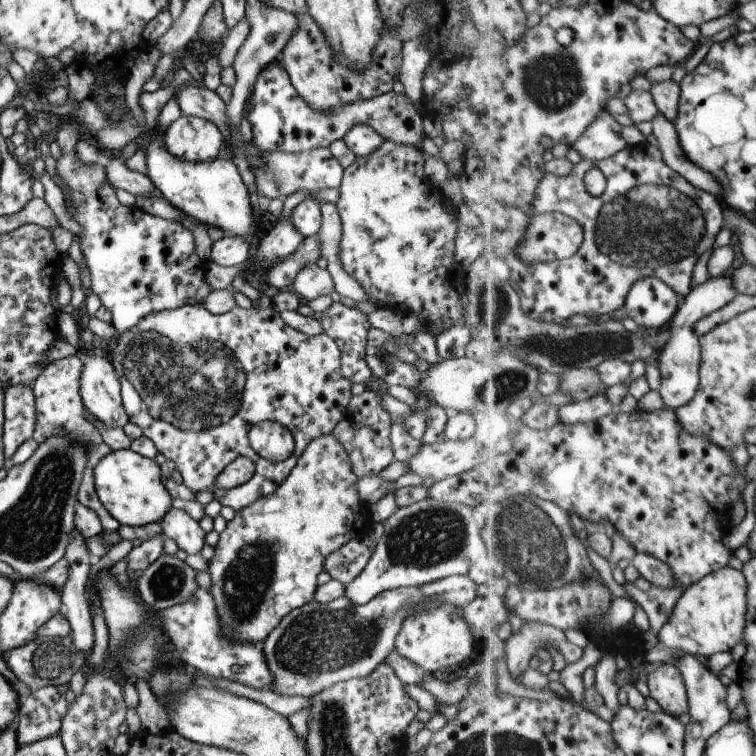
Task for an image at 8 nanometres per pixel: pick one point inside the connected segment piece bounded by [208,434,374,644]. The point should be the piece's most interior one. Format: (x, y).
(268, 558)

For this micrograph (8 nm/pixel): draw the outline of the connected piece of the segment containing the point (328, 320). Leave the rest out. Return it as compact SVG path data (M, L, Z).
M333 302L331 306L322 312L322 326L326 333L338 345L341 352L342 376L351 384L364 384L370 386L373 383L373 374L366 362L366 334L372 328L366 314L350 308L342 303Z

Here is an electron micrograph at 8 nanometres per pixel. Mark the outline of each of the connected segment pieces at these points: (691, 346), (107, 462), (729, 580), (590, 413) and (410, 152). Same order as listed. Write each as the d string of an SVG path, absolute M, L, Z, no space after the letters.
M734 274L727 276L714 276L708 282L696 286L694 292L682 301L680 312L676 314L672 328L672 338L664 346L656 361L662 372L661 392L670 409L681 409L688 406L696 398L701 385L701 364L703 350L701 336L696 334L696 324L709 314L722 310L730 302L738 298L738 292L734 288Z
M131 448L112 451L92 470L100 502L121 525L146 526L160 522L170 510L175 494L162 482L160 467L154 460L136 454Z
M727 566L706 576L704 580L692 585L686 590L682 600L678 602L672 620L664 626L660 632L660 640L670 650L682 650L682 652L697 656L714 656L718 652L731 651L737 644L740 644L746 636L750 614L750 582L743 570L737 570Z
M607 390L596 394L588 402L582 402L576 405L564 405L560 407L560 418L564 423L584 423L598 422L602 418L606 418L612 414L612 407L614 406L607 398Z
M385 140L370 156L357 156L354 164L343 170L340 198L336 203L341 220L338 258L347 278L352 277L359 282L378 305L410 315L414 310L418 314L428 314L422 316L424 320L438 322L426 324L435 336L450 330L463 318L467 302L460 304L456 292L446 292L448 276L452 274L452 268L457 267L454 247L458 219L454 211L449 213L444 208L440 192L424 170L425 159L424 152L416 150L414 146Z

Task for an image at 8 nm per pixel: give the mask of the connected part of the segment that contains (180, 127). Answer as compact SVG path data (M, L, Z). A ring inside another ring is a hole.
M182 114L162 136L166 150L186 162L218 159L223 138L212 120Z

